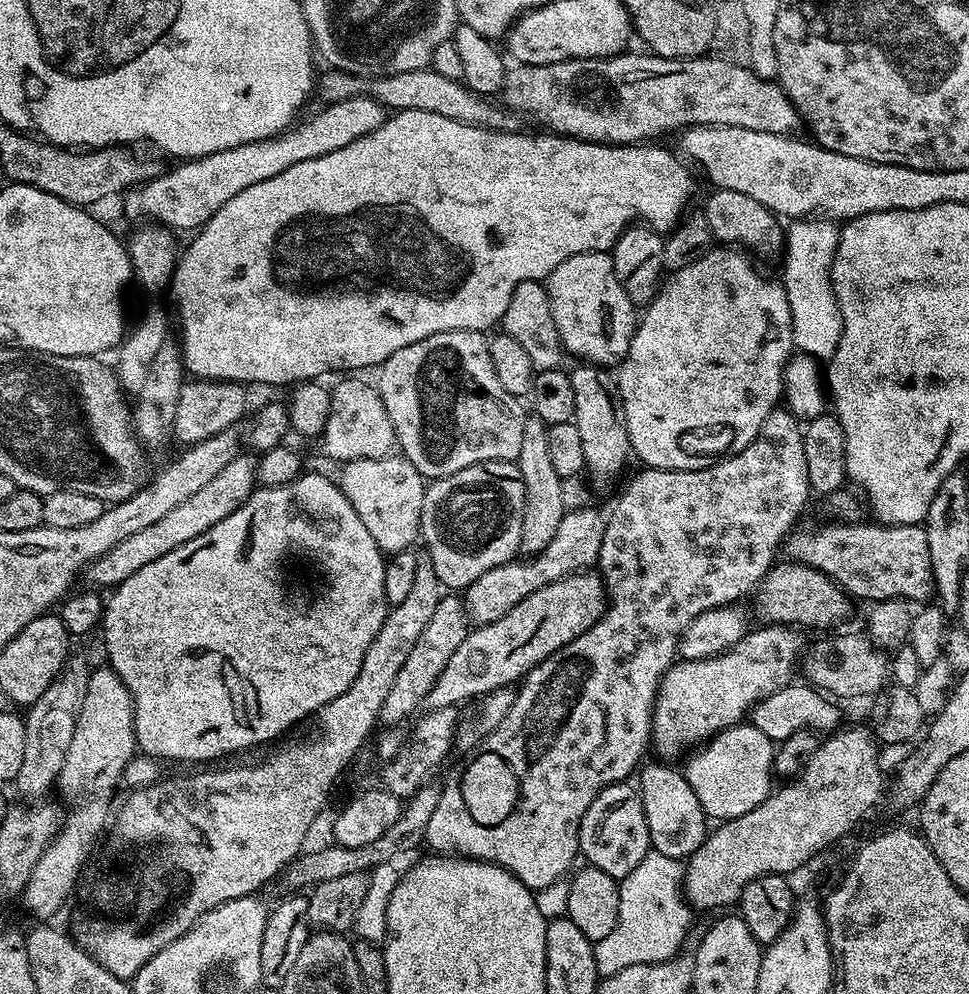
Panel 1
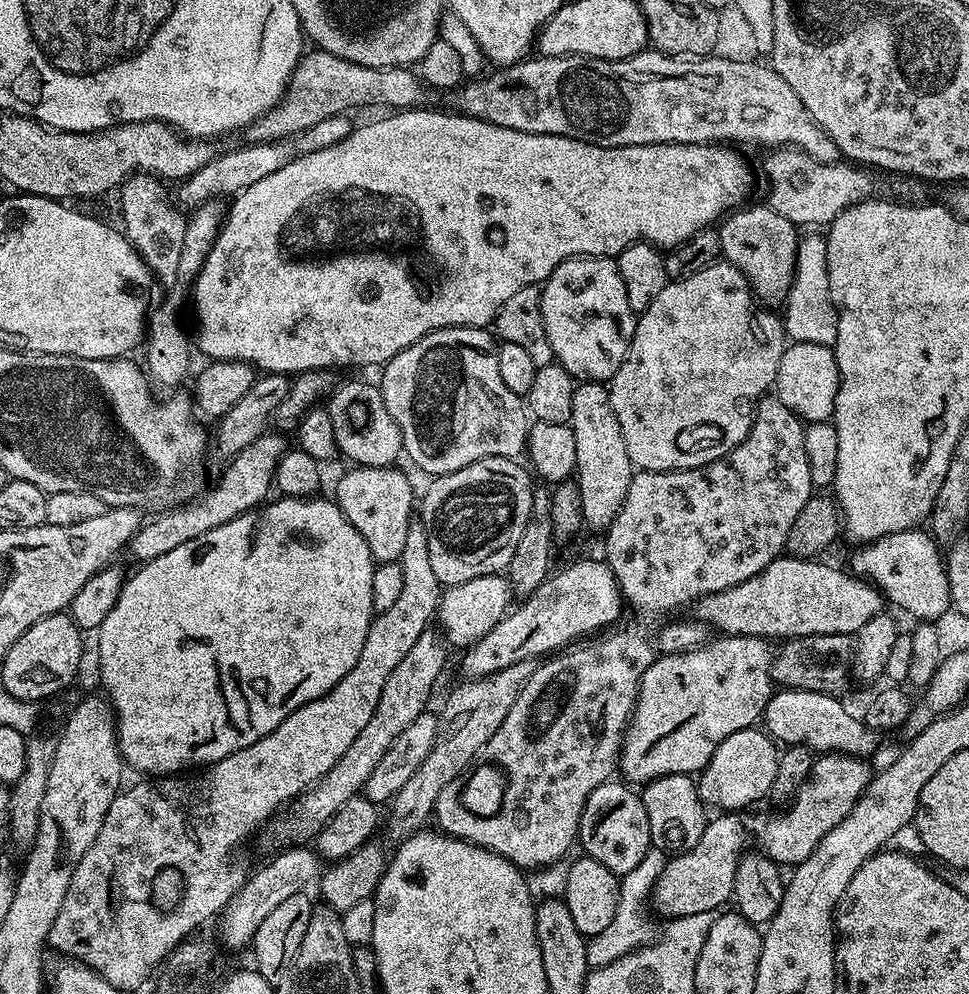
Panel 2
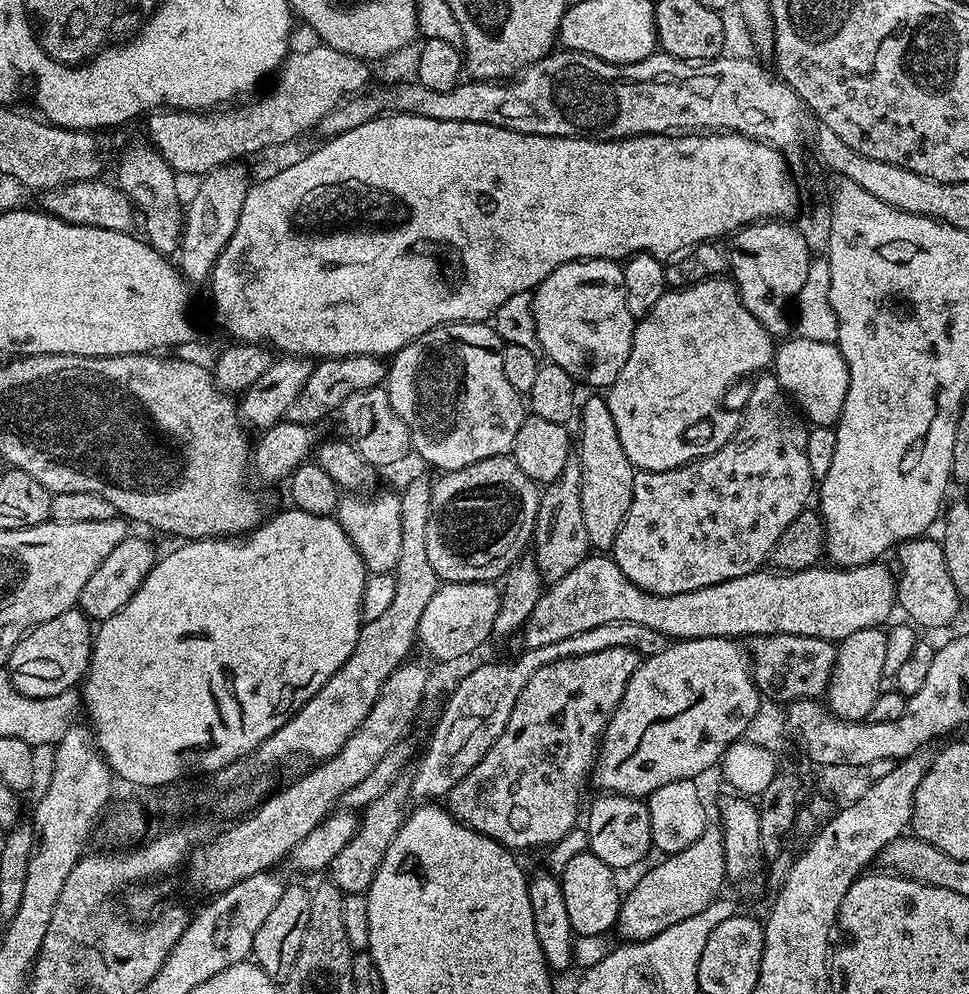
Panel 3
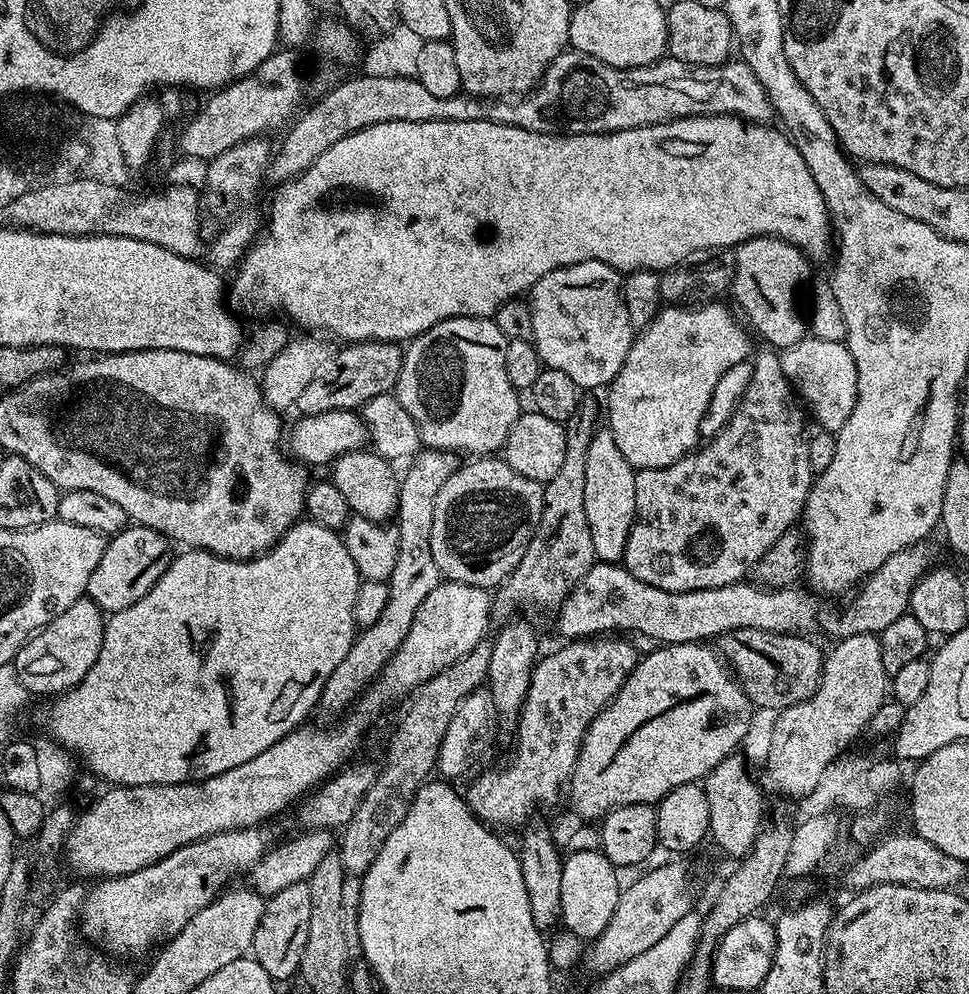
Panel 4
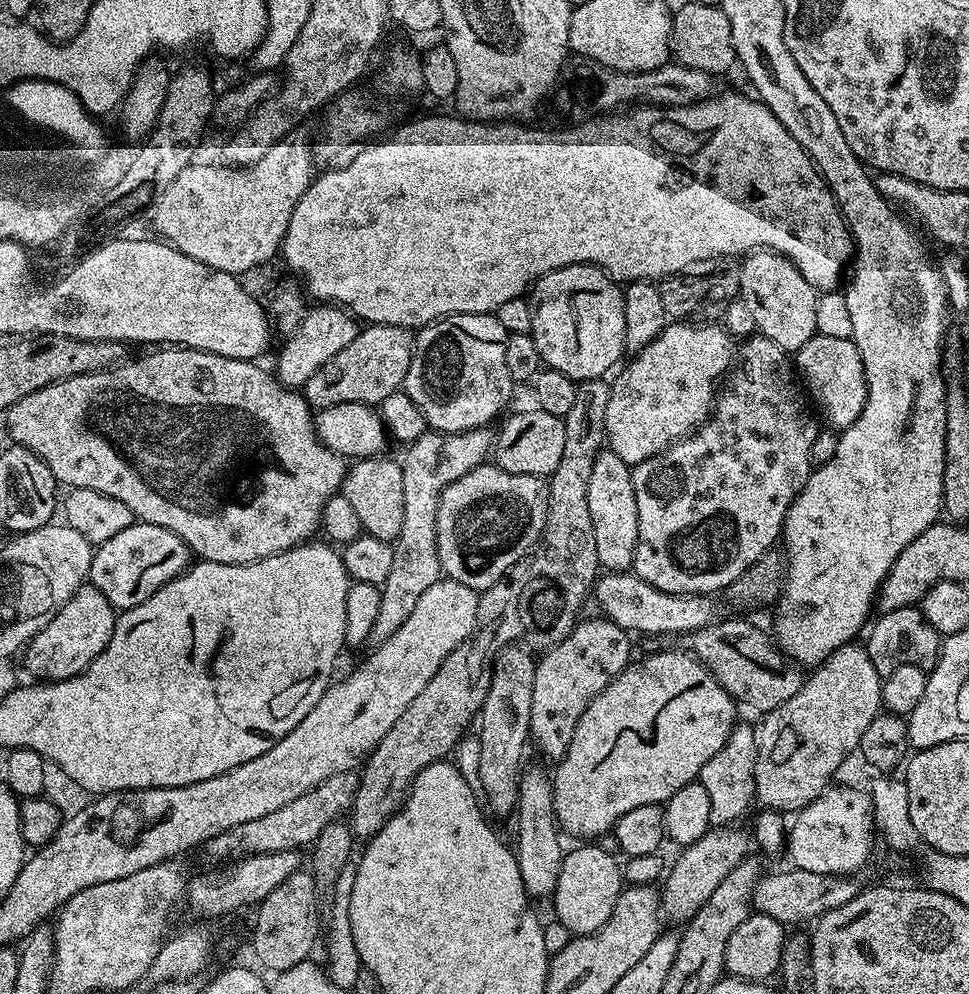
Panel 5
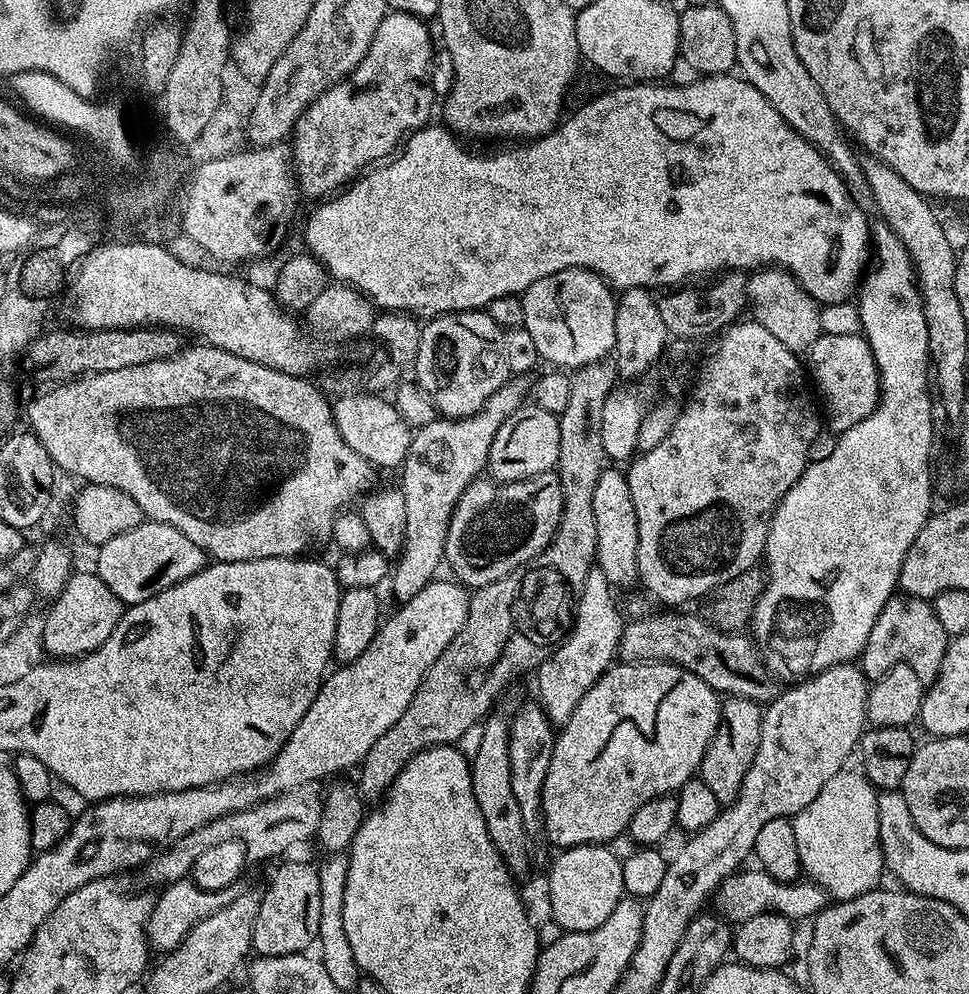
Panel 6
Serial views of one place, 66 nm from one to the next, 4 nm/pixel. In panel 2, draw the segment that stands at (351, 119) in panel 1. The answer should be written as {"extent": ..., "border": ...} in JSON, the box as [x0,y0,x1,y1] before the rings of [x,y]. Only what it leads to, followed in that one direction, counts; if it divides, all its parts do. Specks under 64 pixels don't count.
{"extent":[179,115,354,210],"border":[[[347,115],[322,118],[322,122],[317,122],[308,130],[302,130],[296,136],[286,140],[275,140],[269,144],[246,142],[242,144],[242,148],[234,148],[230,152],[221,151],[210,162],[206,162],[206,166],[202,166],[197,172],[179,181],[181,200],[179,203],[185,209],[191,210],[200,204],[205,204],[207,200],[235,197],[237,192],[246,190],[246,186],[254,186],[254,182],[274,174],[274,170],[282,170],[282,166],[289,164],[294,154],[326,150],[326,146],[334,146],[342,142],[342,138],[349,136],[354,127],[353,121],[350,122],[348,119]]]}

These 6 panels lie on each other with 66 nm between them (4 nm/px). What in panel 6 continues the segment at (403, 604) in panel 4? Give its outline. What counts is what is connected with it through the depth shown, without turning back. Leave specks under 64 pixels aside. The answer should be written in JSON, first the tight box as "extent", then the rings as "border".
{"extent":[390,375,530,601],"border":[[[527,375],[512,376],[491,396],[486,406],[474,414],[457,420],[438,418],[413,431],[410,450],[402,465],[404,477],[398,481],[398,487],[406,498],[406,534],[404,548],[390,572],[390,585],[397,601],[414,598],[418,590],[437,579],[439,572],[436,571],[440,564],[442,568],[445,563],[446,530],[454,506],[473,480],[487,469],[490,446],[502,422],[525,407],[527,400],[524,399],[530,396],[528,379]]]}

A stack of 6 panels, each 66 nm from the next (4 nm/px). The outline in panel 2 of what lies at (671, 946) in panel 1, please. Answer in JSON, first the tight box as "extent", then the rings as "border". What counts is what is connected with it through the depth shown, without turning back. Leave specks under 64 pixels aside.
{"extent":[586,848,668,969],"border":[[[651,848],[643,856],[642,861],[638,862],[638,866],[634,870],[628,871],[624,877],[621,877],[619,902],[615,908],[613,921],[601,935],[591,936],[586,942],[589,969],[608,966],[614,960],[643,948],[643,946],[647,946],[657,939],[658,930],[656,932],[656,924],[646,910],[646,902],[648,903],[651,891],[661,876],[667,861],[668,858],[664,852]]]}

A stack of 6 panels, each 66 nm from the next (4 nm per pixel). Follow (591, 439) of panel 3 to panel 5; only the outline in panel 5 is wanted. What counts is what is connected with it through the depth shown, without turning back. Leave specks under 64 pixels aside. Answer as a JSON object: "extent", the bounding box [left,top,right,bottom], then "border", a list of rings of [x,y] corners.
{"extent":[586,450,638,574],"border":[[[602,450],[598,458],[594,458],[586,502],[590,506],[590,522],[594,522],[594,542],[601,569],[608,574],[628,572],[635,562],[635,547],[638,546],[638,502],[635,501],[632,468],[622,462],[618,454]]]}

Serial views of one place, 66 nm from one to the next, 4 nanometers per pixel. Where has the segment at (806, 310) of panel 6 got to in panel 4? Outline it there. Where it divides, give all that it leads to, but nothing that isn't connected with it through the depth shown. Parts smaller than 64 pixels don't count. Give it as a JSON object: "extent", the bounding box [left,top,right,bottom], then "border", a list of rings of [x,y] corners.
{"extent":[732,236,810,350],"border":[[[756,236],[737,245],[732,258],[734,294],[751,326],[769,343],[783,350],[796,345],[807,335],[808,328],[798,310],[798,290],[810,272],[809,257],[792,243],[776,236]]]}

